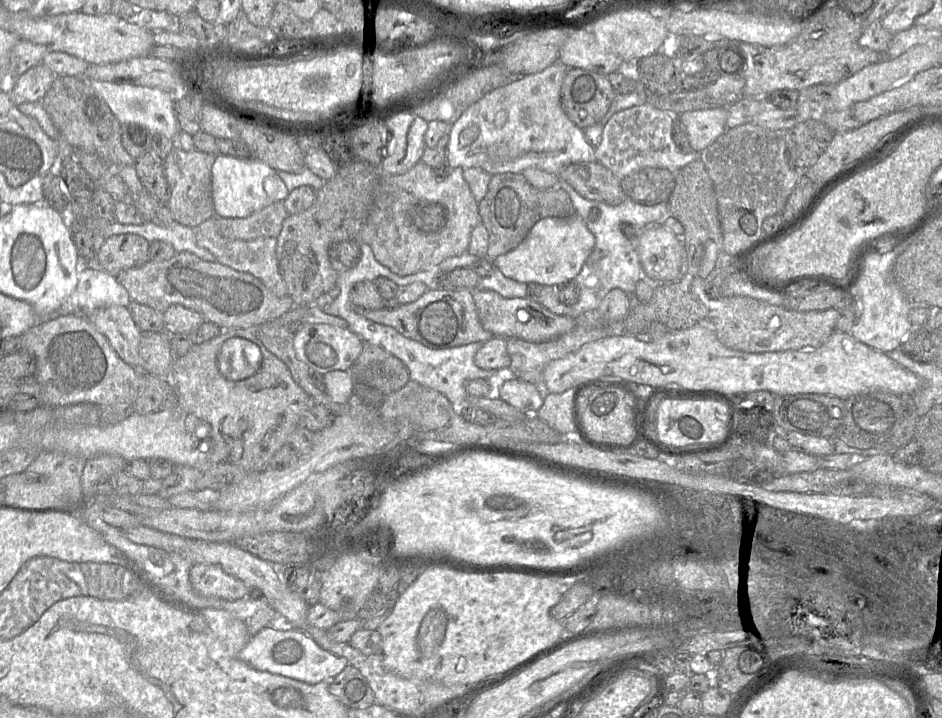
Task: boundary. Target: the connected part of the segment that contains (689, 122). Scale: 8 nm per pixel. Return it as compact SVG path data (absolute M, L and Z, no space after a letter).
M727 108L687 111L679 115L690 146L700 153L726 131Z

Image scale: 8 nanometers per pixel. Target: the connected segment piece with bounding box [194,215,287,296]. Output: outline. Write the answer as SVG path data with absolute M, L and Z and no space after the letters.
M214 215L194 228L197 244L211 252L216 262L253 275L277 296L287 295L287 287L279 271L276 257L276 238L259 237L252 240L226 238L217 231L217 217Z

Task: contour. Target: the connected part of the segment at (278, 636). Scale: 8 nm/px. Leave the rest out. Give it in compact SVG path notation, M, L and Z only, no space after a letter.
M268 626L251 636L239 658L259 671L282 675L308 684L316 684L338 675L348 660L322 649L309 635L288 626Z

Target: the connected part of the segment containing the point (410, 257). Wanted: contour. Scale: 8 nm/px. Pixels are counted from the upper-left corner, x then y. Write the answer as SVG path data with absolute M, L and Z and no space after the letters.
M421 161L404 174L382 174L375 189L370 214L357 241L368 244L375 258L399 276L430 269L468 251L472 232L481 222L481 217L479 204L464 178L464 169L454 168L446 179L438 180L434 169Z

